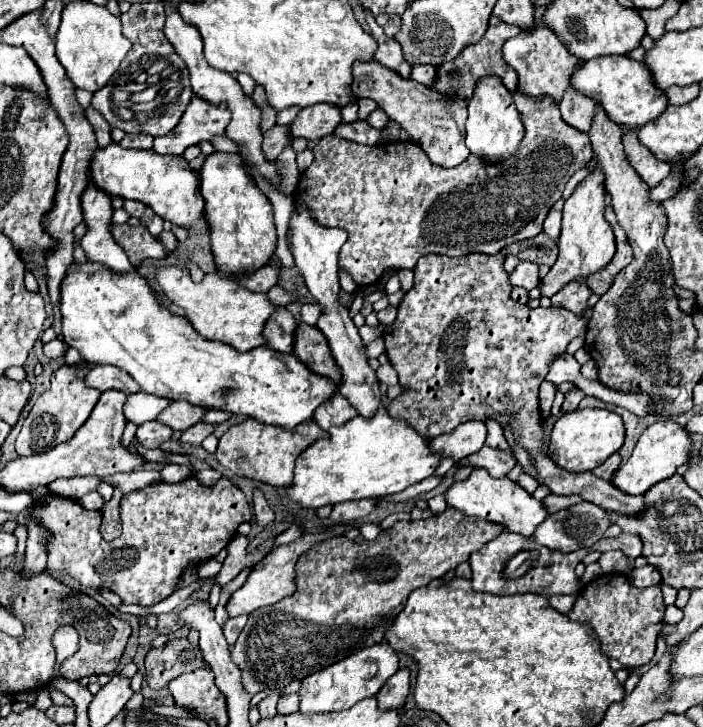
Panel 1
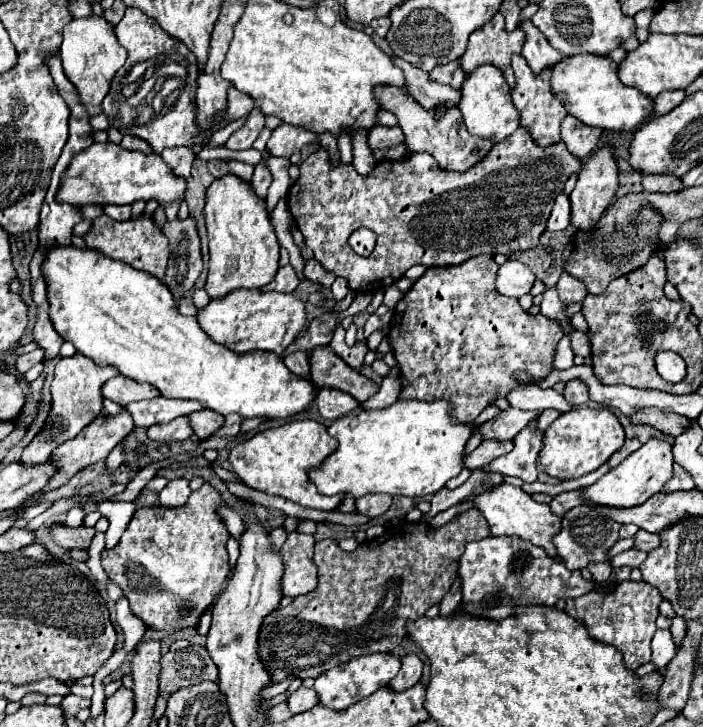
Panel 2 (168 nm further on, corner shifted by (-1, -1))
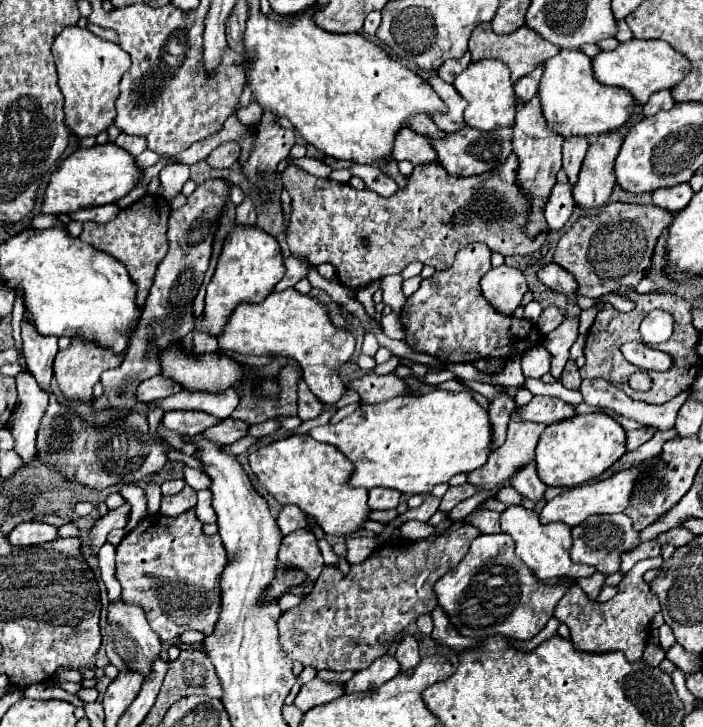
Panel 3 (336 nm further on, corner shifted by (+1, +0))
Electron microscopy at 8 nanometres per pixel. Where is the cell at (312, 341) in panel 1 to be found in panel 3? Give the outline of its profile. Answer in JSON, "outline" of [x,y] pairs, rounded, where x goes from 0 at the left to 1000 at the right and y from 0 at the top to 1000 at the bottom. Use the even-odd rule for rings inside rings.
{"outline":[[[521,514],[509,523],[498,523],[492,534],[509,539],[515,556],[535,556],[543,550],[555,550],[566,542],[580,542],[575,523],[560,514],[549,514],[549,517]]]}

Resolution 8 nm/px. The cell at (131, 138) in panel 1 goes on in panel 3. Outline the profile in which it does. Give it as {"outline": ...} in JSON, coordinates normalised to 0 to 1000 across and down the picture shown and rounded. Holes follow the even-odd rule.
{"outline":[[[171,182],[171,187],[165,190],[165,198],[176,206],[182,206],[188,215],[199,215],[205,206],[208,206],[208,193],[199,190],[199,187],[185,187],[185,184],[176,184]]]}

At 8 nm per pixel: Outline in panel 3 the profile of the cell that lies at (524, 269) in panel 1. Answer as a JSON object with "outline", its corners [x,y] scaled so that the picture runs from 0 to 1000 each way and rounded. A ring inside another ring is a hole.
{"outline":[[[720,363],[700,369],[683,385],[683,393],[691,413],[717,432],[728,432],[740,421],[743,407],[751,402],[745,377],[737,369],[725,369]]]}

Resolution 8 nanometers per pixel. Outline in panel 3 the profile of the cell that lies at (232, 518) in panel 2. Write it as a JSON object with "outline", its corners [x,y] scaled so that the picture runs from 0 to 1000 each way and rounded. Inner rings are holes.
{"outline":[[[293,671],[293,674],[284,674],[282,677],[282,693],[279,693],[279,710],[284,718],[290,721],[307,721],[310,710],[302,699],[302,677]]]}

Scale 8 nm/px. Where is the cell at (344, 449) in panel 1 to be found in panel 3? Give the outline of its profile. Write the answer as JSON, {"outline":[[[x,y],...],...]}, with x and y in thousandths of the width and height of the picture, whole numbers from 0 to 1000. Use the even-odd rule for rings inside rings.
{"outline":[[[615,536],[612,542],[603,545],[563,545],[555,547],[549,553],[541,556],[515,556],[504,569],[492,572],[489,578],[484,578],[481,583],[464,583],[464,586],[452,586],[441,591],[441,600],[467,611],[475,611],[478,616],[486,616],[486,624],[504,638],[504,649],[495,657],[495,669],[498,671],[532,671],[532,669],[543,669],[543,671],[560,671],[566,677],[575,680],[612,680],[615,669],[637,663],[643,655],[654,652],[654,649],[671,649],[683,641],[688,641],[694,624],[697,624],[697,608],[700,608],[700,591],[697,591],[697,580],[694,580],[694,567],[671,547],[669,539],[634,539],[634,536]]]}

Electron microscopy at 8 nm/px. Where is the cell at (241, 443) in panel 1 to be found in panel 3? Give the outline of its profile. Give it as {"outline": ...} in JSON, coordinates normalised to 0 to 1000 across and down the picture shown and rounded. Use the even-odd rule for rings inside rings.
{"outline":[[[415,597],[370,613],[353,627],[353,635],[367,663],[398,693],[421,693],[430,704],[447,710],[464,735],[492,737],[523,713],[523,674],[492,669],[492,657],[504,641],[472,611],[452,608],[441,597]]]}

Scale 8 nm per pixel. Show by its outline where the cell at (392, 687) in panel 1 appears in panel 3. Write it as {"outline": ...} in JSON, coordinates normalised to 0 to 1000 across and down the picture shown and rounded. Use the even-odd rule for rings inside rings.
{"outline":[[[578,875],[572,883],[569,883],[569,889],[566,889],[566,894],[563,894],[563,902],[560,902],[566,911],[569,911],[569,924],[575,922],[589,922],[595,913],[597,913],[597,900],[595,900],[595,886],[592,886],[592,880],[586,878],[586,875]]]}

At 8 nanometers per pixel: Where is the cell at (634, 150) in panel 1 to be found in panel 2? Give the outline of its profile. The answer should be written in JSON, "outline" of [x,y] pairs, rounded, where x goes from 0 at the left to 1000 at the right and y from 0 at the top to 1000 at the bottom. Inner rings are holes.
{"outline":[[[916,241],[913,257],[922,265],[962,265],[970,263],[973,254],[959,241]]]}

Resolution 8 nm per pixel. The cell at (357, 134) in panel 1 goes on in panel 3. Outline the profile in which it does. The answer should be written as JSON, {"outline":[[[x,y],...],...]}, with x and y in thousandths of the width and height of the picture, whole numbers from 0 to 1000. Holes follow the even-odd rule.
{"outline":[[[572,176],[572,179],[566,179],[566,184],[560,190],[558,217],[566,223],[583,220],[586,226],[606,226],[606,223],[620,220],[620,209],[603,187],[592,184],[583,176]]]}

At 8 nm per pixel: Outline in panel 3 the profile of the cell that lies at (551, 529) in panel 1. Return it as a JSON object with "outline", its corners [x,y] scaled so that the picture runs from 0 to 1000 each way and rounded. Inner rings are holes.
{"outline":[[[845,707],[814,726],[811,768],[822,776],[845,779],[851,787],[871,790],[882,781],[882,765],[908,748],[908,732],[899,729],[899,715],[890,707]]]}

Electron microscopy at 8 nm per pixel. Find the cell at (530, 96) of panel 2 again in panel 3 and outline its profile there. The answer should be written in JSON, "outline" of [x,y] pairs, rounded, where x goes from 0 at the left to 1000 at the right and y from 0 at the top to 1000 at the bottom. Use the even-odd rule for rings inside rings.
{"outline":[[[760,132],[751,140],[737,140],[734,143],[734,168],[728,176],[728,204],[731,212],[740,220],[740,234],[737,234],[737,253],[743,256],[743,261],[748,267],[757,270],[757,294],[754,294],[754,305],[748,311],[748,322],[751,325],[762,325],[768,316],[777,316],[780,308],[774,305],[774,294],[771,286],[782,270],[785,256],[791,253],[791,239],[799,231],[799,195],[802,190],[791,182],[782,179],[774,157],[771,157],[771,146],[765,132]]]}

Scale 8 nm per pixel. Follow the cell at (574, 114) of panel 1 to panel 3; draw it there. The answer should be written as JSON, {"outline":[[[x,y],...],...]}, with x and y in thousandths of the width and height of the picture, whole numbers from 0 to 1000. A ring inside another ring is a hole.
{"outline":[[[805,190],[802,193],[802,201],[799,201],[799,212],[802,212],[802,234],[811,245],[811,253],[819,250],[822,245],[822,237],[825,237],[825,228],[828,228],[828,220],[836,209],[836,190]]]}

